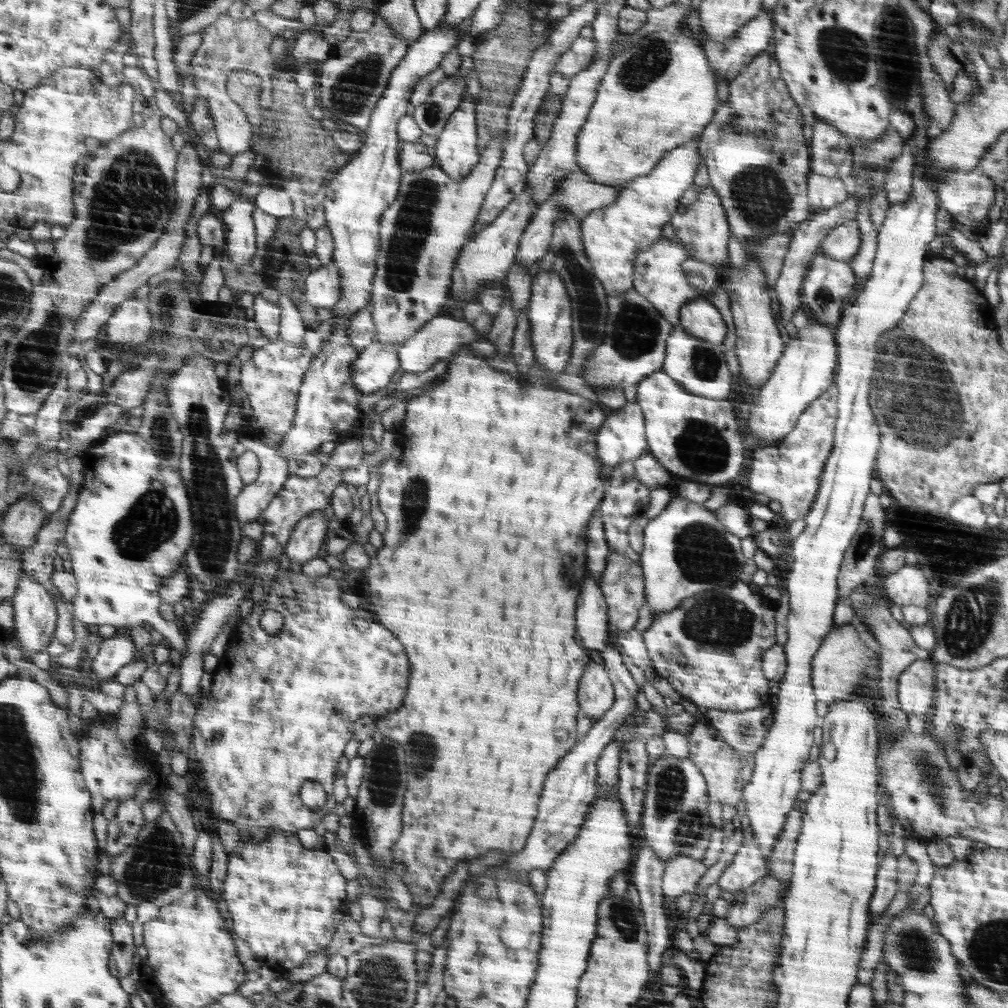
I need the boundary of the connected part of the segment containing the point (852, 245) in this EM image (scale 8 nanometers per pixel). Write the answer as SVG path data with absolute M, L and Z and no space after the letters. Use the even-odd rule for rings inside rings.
M848 220L832 228L831 232L824 237L819 250L824 256L849 262L859 254L862 244L859 223L856 220Z

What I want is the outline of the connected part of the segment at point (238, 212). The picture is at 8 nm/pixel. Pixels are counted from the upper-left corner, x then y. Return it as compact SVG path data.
M240 196L230 208L220 212L228 229L226 251L238 265L246 265L256 252L256 229L252 219L254 208L256 203L252 198Z

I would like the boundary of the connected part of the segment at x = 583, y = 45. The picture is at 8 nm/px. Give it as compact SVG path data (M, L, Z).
M578 36L570 48L561 55L557 64L554 64L552 74L558 72L558 76L566 80L576 77L576 74L586 70L594 62L596 50L598 47L592 39Z

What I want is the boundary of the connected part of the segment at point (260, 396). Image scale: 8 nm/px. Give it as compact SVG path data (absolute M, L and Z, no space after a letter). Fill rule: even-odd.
M278 338L256 349L250 359L242 362L240 384L246 392L258 428L282 435L292 429L295 422L294 414L298 413L296 408L298 388L303 384L304 376L310 367L310 358L312 352L306 348L305 343L290 345Z

